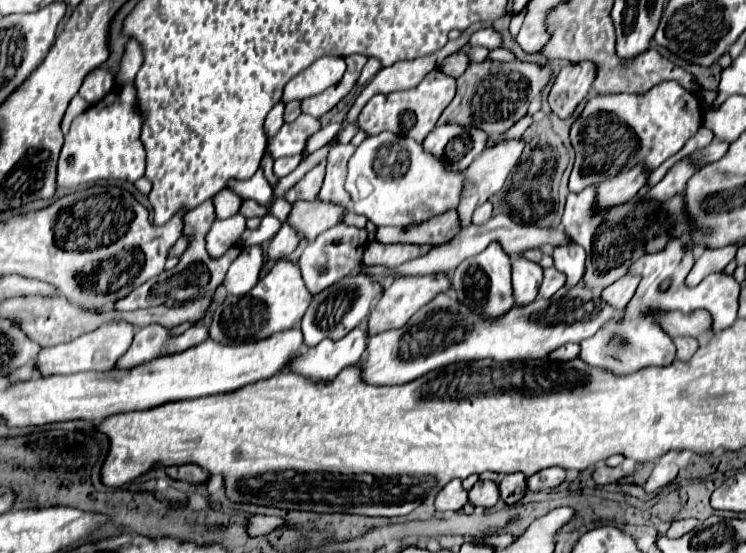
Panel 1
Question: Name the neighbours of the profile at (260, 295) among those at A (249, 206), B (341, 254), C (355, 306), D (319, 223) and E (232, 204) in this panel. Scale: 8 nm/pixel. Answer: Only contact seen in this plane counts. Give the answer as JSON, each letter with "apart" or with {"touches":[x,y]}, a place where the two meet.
{"A":"apart","B":{"touches":[303,280]},"C":{"touches":[305,311]},"D":"apart","E":"apart"}

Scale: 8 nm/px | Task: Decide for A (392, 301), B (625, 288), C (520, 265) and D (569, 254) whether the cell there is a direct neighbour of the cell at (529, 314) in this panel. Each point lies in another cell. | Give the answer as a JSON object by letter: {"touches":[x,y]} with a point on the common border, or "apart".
{"A":{"touches":[409,318]},"B":{"touches":[607,302]},"C":{"touches":[525,304]},"D":{"touches":[572,286]}}

